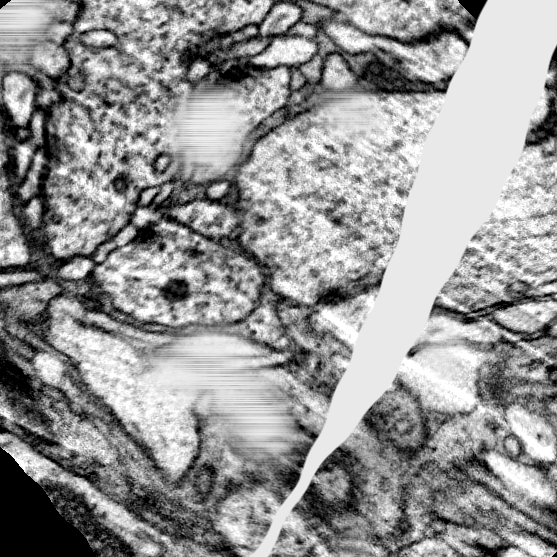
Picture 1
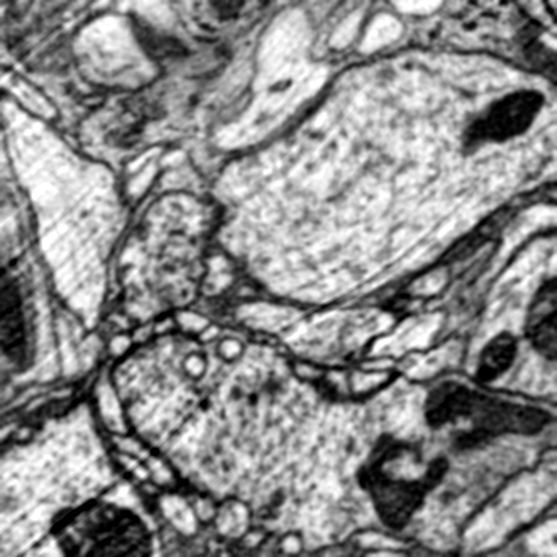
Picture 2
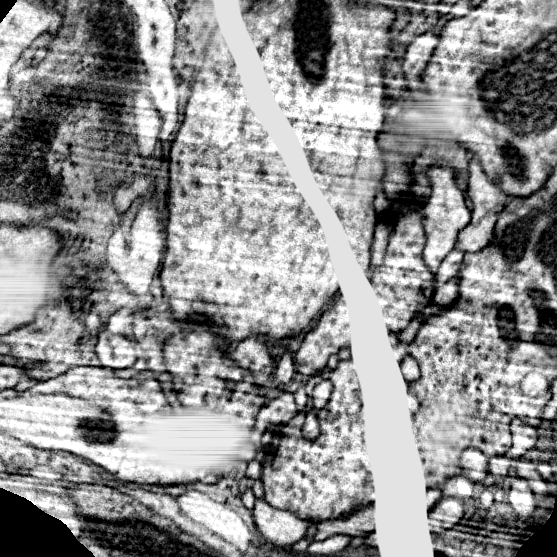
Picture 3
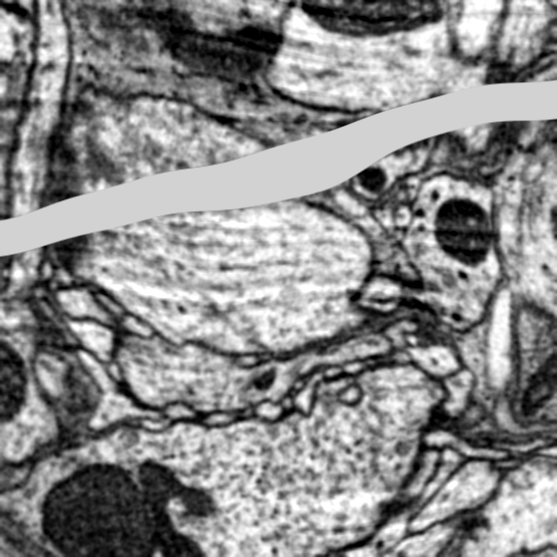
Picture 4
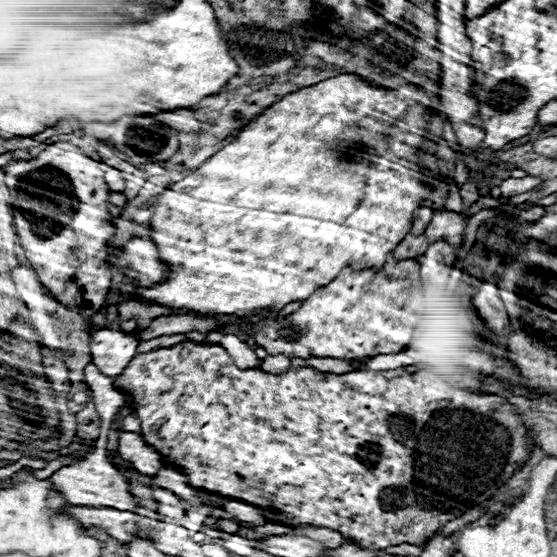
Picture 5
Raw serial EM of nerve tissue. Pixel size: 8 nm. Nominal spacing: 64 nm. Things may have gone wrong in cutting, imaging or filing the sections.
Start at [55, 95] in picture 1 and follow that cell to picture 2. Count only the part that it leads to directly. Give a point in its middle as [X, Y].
[204, 508]

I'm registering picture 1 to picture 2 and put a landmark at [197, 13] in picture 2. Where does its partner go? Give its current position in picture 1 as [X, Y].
[419, 477]

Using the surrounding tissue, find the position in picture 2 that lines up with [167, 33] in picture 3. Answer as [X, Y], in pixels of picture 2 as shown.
[426, 8]

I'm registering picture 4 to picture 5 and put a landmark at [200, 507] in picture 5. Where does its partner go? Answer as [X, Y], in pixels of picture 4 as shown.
[364, 546]

